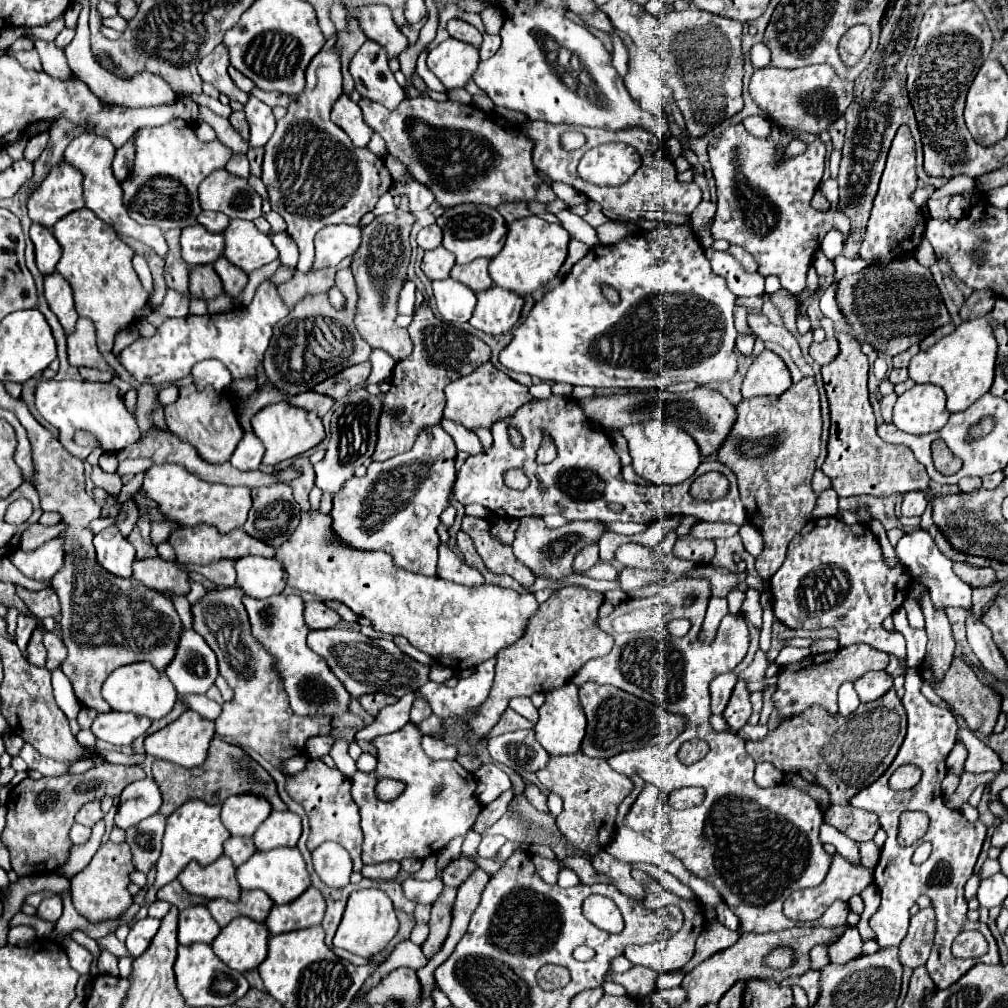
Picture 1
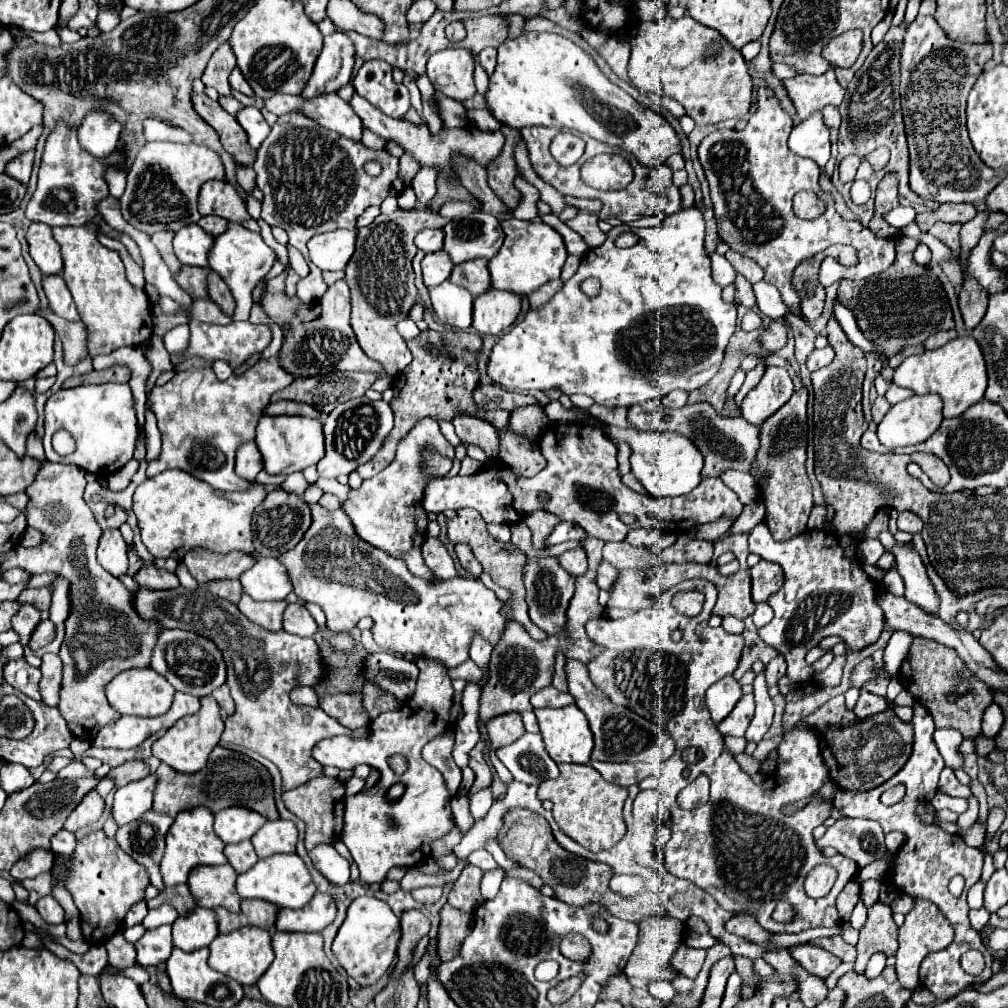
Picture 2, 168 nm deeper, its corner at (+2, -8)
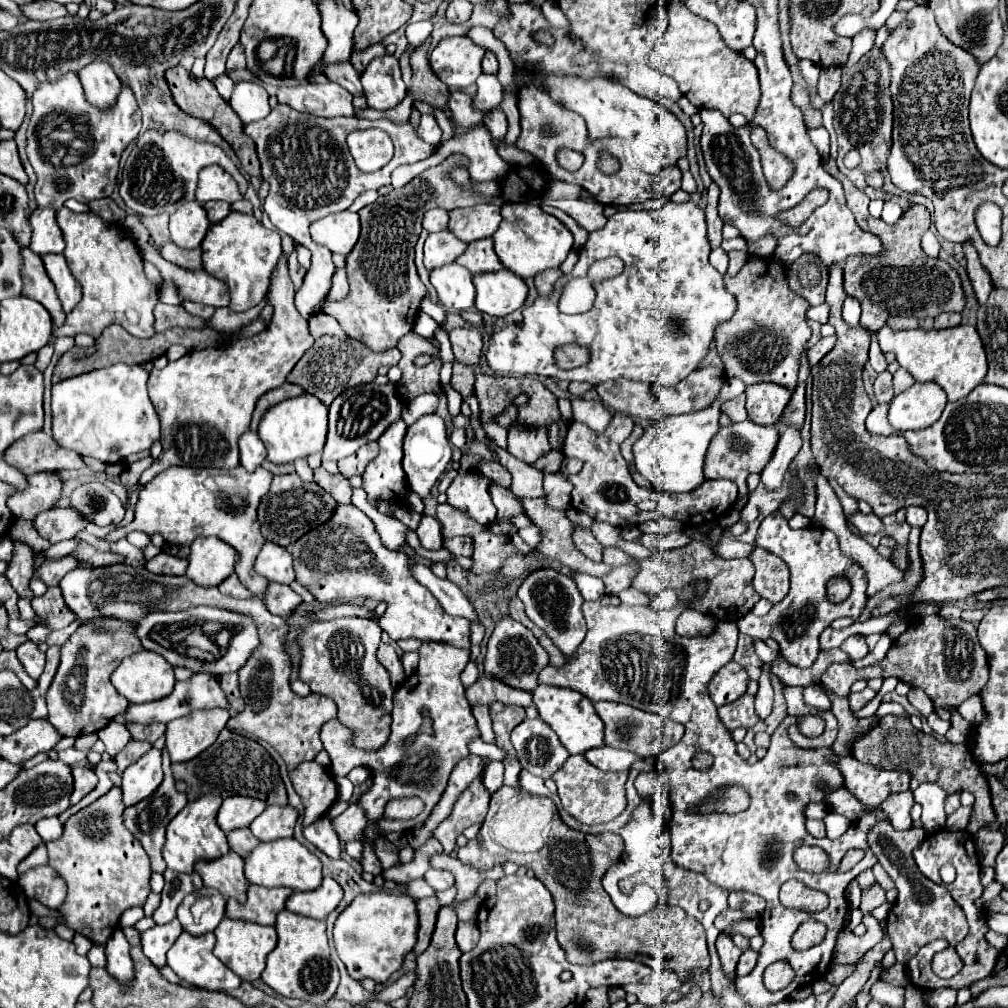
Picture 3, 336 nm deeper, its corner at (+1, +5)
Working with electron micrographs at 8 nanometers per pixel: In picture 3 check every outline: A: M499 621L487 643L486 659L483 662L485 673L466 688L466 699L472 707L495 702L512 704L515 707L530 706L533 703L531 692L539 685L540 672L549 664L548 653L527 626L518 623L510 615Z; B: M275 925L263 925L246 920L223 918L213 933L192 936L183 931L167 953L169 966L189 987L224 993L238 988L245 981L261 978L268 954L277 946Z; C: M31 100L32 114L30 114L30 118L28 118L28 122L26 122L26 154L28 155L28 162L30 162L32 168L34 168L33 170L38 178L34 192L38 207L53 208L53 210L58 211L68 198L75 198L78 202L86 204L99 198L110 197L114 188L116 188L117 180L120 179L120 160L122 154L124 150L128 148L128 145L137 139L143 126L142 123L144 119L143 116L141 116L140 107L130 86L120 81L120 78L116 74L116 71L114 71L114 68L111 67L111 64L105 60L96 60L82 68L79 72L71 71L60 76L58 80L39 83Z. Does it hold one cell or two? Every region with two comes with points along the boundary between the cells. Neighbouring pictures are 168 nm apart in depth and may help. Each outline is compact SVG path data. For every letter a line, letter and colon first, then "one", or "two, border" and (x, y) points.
A: two, border (485, 673), (513, 687), (530, 692)
B: two, border (213, 932), (215, 942), (212, 952), (242, 981)
C: two, border (79, 72), (85, 97), (100, 108), (113, 103), (122, 82)

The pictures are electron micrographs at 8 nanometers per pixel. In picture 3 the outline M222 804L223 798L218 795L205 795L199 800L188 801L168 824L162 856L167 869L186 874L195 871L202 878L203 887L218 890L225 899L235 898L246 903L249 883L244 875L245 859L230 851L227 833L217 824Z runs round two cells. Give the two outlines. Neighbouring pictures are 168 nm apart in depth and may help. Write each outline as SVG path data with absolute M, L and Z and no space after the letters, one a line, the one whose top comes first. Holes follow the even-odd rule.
M205 795L199 800L188 801L179 814L170 821L166 830L162 856L167 869L190 874L195 871L195 864L200 861L211 862L228 854L230 847L227 833L217 824L217 814L223 804L218 795Z
M233 851L211 862L200 861L195 864L195 872L203 881L203 887L218 890L225 899L235 898L246 903L248 879L244 875L245 859Z

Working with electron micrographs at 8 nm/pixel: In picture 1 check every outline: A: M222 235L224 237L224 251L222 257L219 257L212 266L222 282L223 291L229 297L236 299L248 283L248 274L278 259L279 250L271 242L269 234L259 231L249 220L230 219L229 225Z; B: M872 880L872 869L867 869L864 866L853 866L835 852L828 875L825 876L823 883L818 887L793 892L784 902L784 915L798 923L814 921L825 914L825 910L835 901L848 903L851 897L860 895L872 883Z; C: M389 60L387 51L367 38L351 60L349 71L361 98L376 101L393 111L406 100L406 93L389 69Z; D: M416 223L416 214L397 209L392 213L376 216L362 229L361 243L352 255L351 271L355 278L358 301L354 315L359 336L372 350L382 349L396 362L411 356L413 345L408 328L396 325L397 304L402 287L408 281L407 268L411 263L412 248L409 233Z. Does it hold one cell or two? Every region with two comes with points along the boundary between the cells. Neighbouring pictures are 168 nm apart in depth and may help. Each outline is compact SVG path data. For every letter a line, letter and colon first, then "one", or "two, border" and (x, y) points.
A: two, border (222, 257), (224, 256), (247, 274)
B: one
C: one
D: one

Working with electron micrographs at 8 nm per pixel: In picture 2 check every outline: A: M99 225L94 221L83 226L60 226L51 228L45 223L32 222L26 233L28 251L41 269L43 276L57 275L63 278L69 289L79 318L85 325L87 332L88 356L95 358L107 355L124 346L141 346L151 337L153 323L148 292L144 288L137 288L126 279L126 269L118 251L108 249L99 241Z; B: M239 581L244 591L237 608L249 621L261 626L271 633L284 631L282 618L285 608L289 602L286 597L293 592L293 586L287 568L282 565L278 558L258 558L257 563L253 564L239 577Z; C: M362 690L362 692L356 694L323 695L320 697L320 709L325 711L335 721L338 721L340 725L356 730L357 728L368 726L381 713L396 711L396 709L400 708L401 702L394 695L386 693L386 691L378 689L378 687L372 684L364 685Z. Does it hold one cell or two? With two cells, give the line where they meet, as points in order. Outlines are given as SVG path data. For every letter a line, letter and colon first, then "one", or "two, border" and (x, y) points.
A: two, border (52, 228), (51, 234), (59, 246), (62, 260), (60, 273)
B: two, border (244, 594), (248, 594), (259, 601), (285, 600)
C: two, border (362, 692), (362, 709), (370, 721)

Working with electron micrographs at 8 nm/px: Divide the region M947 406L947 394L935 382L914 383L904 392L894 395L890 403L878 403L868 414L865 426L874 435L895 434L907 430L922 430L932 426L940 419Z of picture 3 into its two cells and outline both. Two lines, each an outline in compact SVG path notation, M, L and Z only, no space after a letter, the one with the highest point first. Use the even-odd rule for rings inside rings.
M935 382L914 383L904 392L894 395L889 403L886 419L897 432L922 430L932 426L940 419L945 406L947 406L947 394L943 392L939 384L935 384Z
M878 403L877 406L874 406L865 421L867 431L874 435L886 436L897 433L897 430L894 429L886 419L888 412L889 403Z

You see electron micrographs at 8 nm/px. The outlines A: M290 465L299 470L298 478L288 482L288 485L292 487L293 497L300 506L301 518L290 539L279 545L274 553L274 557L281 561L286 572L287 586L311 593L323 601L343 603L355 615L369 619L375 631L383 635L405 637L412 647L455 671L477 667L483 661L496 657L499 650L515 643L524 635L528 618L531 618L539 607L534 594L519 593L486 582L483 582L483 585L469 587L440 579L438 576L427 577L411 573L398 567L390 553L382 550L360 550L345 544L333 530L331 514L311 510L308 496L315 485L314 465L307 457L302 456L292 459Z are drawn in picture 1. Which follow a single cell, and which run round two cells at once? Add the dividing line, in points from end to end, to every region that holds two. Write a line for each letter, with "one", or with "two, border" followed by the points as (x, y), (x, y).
A: one

